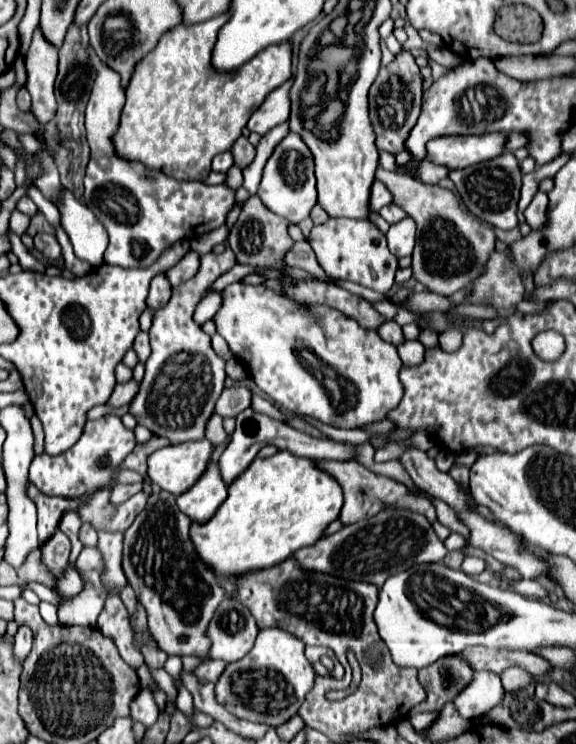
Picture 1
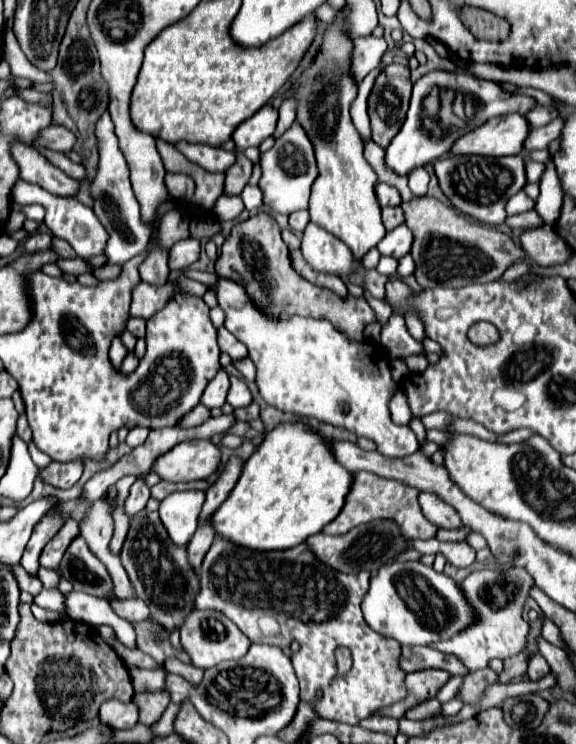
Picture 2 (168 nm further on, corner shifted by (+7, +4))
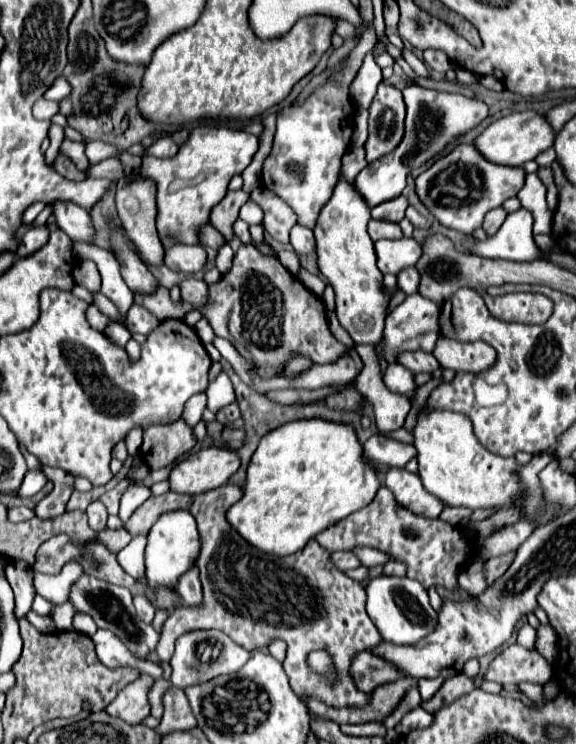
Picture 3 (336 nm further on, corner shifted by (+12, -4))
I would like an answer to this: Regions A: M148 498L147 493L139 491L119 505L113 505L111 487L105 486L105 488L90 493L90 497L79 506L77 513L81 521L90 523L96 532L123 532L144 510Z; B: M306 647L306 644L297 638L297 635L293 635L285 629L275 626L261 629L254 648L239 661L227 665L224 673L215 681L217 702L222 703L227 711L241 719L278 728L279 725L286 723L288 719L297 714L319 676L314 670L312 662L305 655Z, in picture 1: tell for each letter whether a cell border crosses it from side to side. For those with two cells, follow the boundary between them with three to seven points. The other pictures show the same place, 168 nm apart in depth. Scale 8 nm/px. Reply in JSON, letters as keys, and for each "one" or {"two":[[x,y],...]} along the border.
{"A":"one","B":"one"}

